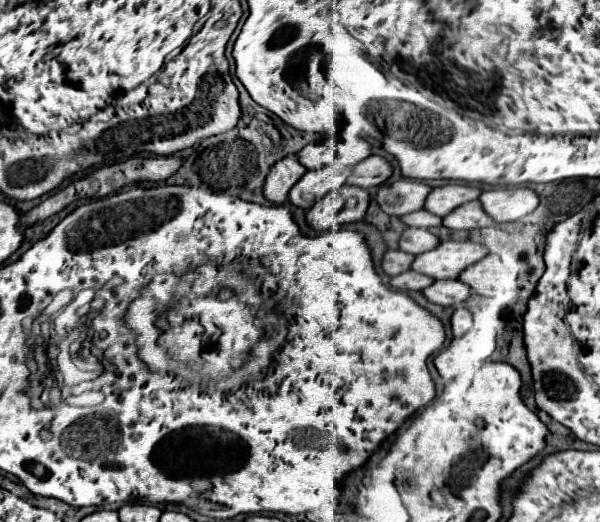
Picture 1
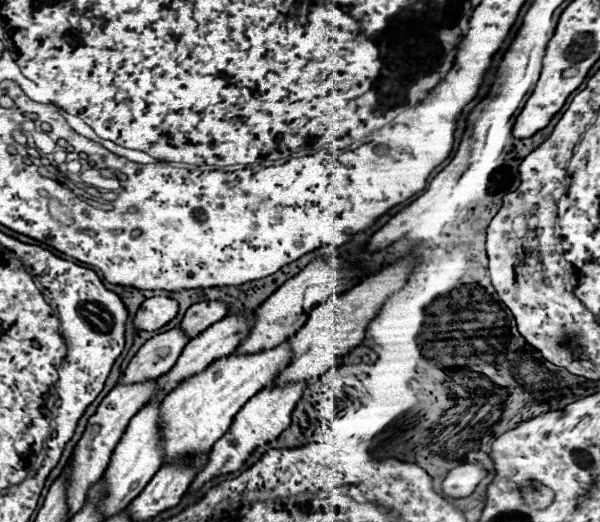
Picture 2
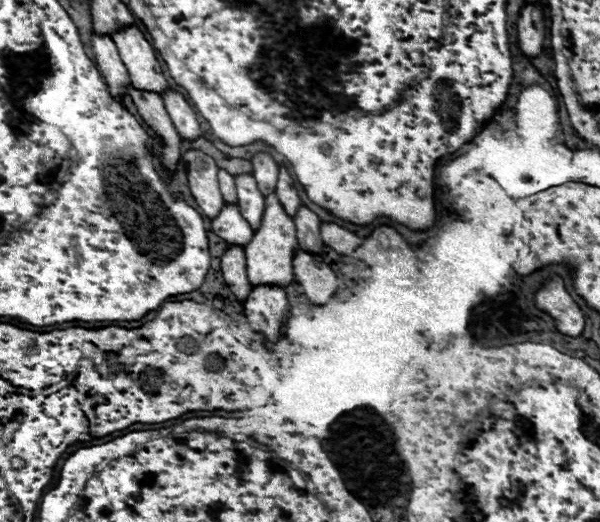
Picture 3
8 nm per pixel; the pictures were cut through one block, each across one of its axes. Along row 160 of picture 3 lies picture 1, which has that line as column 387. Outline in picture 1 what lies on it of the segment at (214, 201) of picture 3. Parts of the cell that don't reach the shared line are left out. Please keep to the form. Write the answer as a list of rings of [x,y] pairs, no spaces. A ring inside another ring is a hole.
[[[398,180],[394,184],[380,186],[376,202],[388,216],[404,216],[420,210],[428,192],[432,192],[432,188],[420,180]]]

